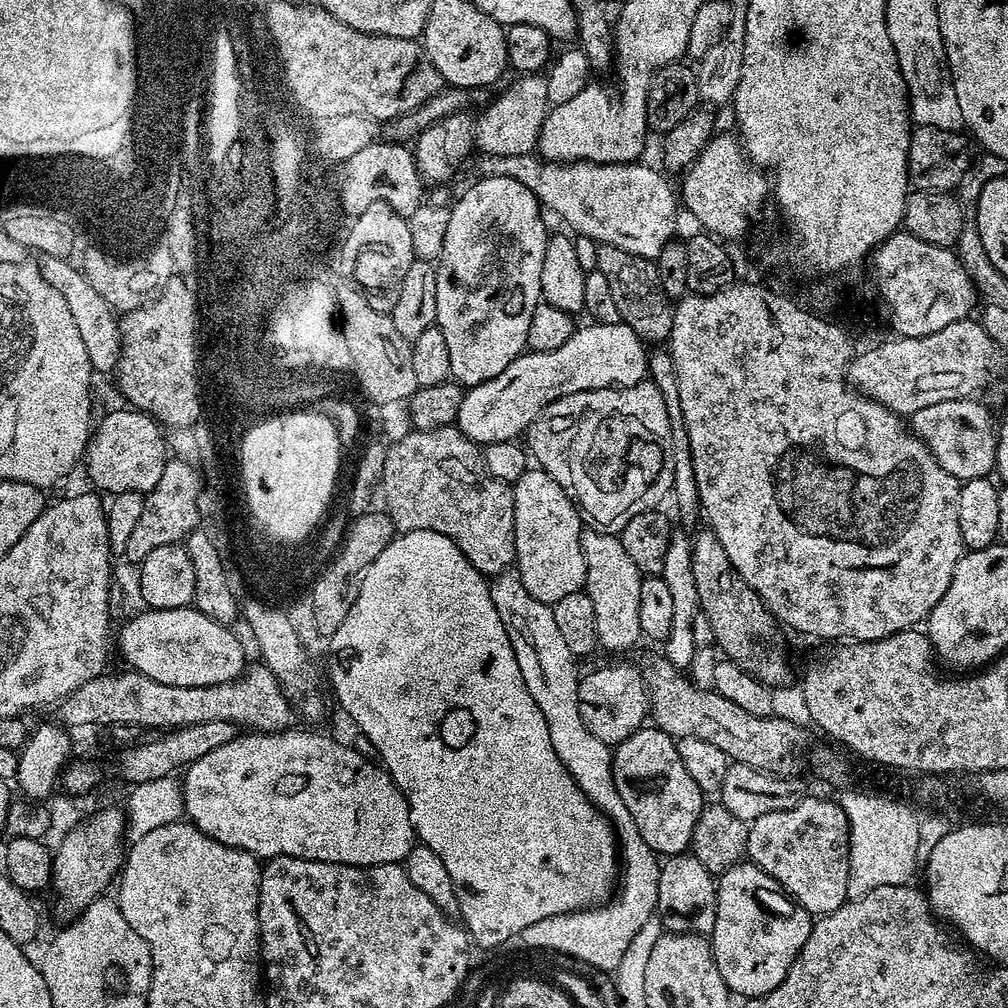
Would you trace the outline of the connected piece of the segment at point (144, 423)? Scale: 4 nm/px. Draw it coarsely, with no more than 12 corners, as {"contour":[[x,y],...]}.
{"contour":[[131,406],[105,414],[82,457],[112,496],[147,494],[170,456],[161,425]]}

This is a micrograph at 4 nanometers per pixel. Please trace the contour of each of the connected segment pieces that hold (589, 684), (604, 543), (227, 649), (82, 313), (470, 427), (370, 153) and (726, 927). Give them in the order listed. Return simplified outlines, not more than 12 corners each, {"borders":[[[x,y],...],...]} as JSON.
{"borders":[[[608,664],[578,686],[578,714],[606,745],[650,716],[648,686],[632,664]],[[585,527],[583,591],[596,642],[624,652],[642,640],[642,573],[619,535]],[[195,606],[125,622],[129,669],[166,686],[244,671],[229,625]],[[43,255],[40,273],[64,298],[97,372],[120,358],[114,309],[72,266]],[[630,326],[577,327],[471,385],[455,427],[516,440],[566,394],[645,383]],[[374,141],[339,170],[343,211],[409,219],[424,180],[403,143]],[[751,862],[719,873],[710,943],[740,998],[770,994],[813,917]]]}

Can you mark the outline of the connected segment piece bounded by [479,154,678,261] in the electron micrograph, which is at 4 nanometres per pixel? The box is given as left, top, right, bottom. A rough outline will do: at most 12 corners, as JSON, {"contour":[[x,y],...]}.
{"contour":[[484,156],[576,236],[655,261],[678,196],[645,162]]}

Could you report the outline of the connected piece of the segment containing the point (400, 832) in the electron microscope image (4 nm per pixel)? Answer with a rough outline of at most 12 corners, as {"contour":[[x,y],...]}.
{"contour":[[240,734],[182,772],[187,819],[257,858],[373,868],[417,839],[379,763]]}

